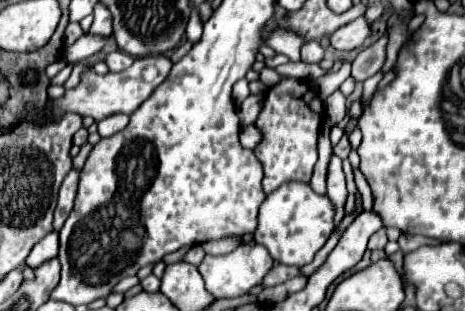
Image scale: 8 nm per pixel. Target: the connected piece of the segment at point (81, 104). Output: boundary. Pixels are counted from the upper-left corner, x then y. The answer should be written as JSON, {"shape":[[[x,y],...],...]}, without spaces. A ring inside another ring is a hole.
{"shape":[[[148,55],[148,57],[138,57],[128,69],[120,73],[108,73],[102,77],[102,75],[96,75],[94,71],[88,71],[76,89],[66,91],[62,99],[54,101],[54,111],[56,113],[74,111],[78,115],[90,115],[94,121],[102,121],[104,117],[110,117],[114,113],[130,115],[154,93],[158,85],[164,83],[172,65],[174,63],[164,55]]]}

